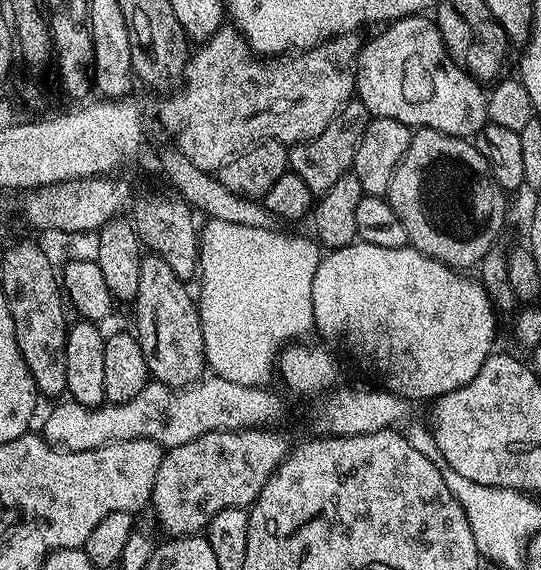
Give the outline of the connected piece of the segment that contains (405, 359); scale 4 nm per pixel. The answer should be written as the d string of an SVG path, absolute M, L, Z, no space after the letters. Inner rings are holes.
M355 240L349 246L342 246L339 250L330 250L329 253L319 261L316 268L316 276L312 280L312 312L314 313L314 330L322 333L327 338L327 343L338 341L344 349L350 350L350 354L358 362L371 366L376 373L382 374L385 389L392 394L398 394L401 398L415 400L414 398L430 398L437 400L442 394L452 392L472 380L476 372L480 372L482 362L487 359L495 349L494 338L496 336L496 307L487 296L486 290L477 291L478 298L466 298L465 273L459 272L455 267L446 266L440 260L429 258L407 244L400 248L380 248L380 244L368 244L361 240ZM450 350L456 357L462 358L462 362L450 362Z

